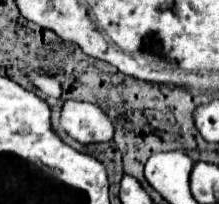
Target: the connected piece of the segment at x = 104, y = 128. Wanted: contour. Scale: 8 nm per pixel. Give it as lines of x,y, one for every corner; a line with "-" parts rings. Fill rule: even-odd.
72,98
64,100
58,124
64,128
64,132
70,138
82,144
108,142
112,140
112,132
114,132
112,122
98,106

